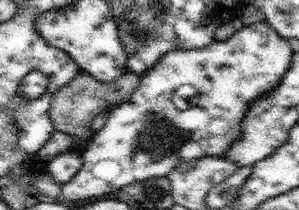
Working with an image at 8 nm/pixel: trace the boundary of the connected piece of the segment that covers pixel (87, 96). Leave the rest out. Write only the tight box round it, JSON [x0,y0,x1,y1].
[49,70,140,150]

